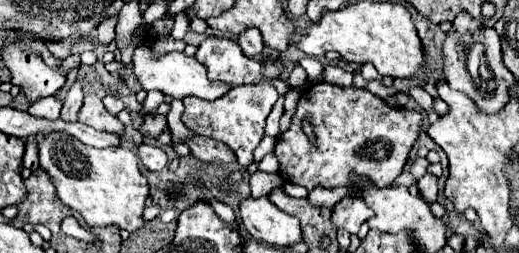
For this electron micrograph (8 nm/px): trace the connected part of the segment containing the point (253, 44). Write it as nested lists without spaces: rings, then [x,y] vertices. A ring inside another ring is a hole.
[[[246,29],[238,35],[238,43],[244,51],[246,57],[260,57],[262,51],[264,51],[264,41],[262,41],[262,35],[258,29]]]

